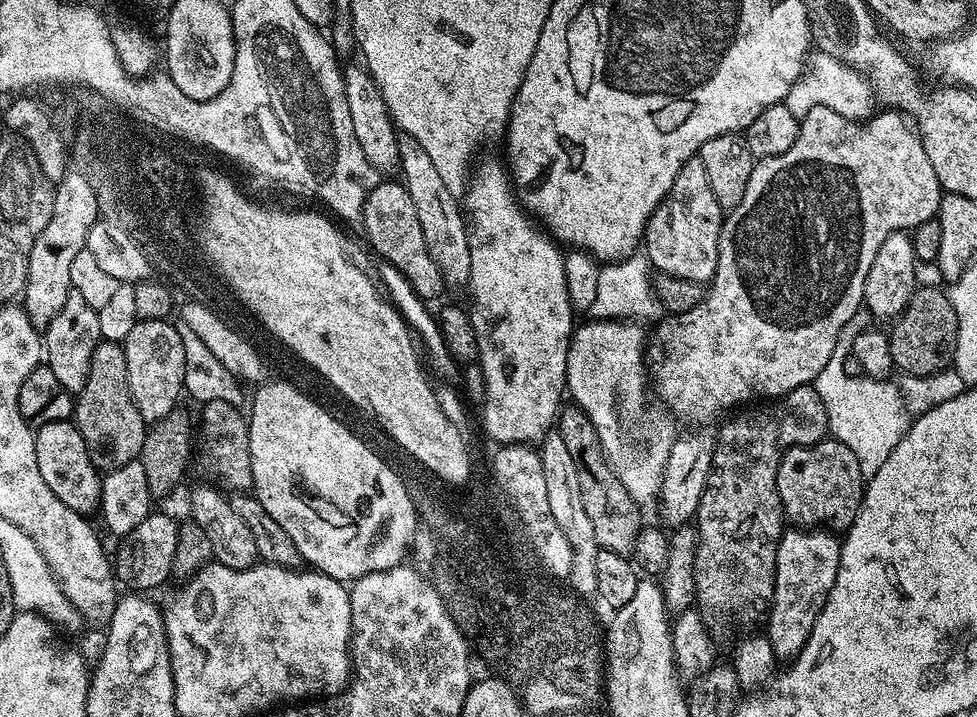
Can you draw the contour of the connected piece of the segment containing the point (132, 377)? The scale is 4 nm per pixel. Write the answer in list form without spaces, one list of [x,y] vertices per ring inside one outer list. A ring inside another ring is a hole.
[[[137,320],[134,330],[123,340],[126,354],[126,378],[134,406],[142,414],[145,425],[158,423],[166,414],[177,411],[180,396],[185,395],[184,371],[186,360],[183,358],[182,340],[175,323],[168,320]]]

